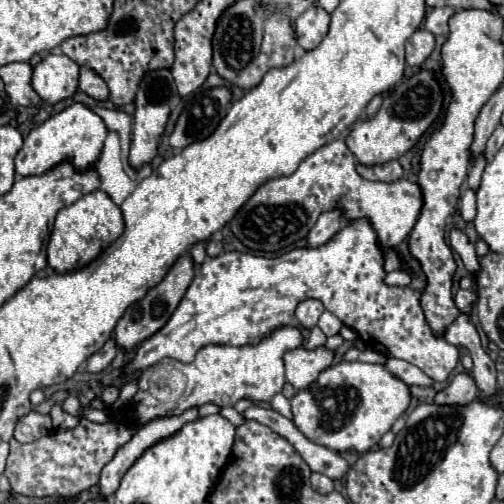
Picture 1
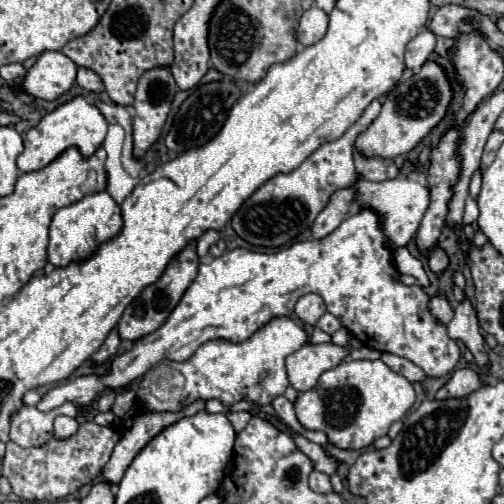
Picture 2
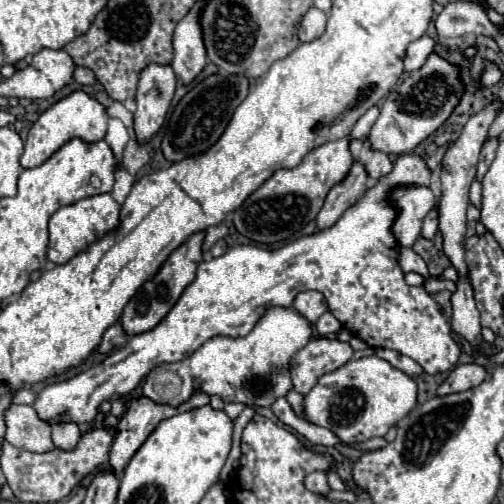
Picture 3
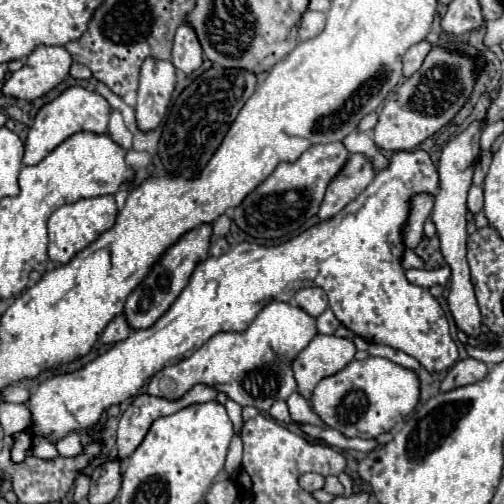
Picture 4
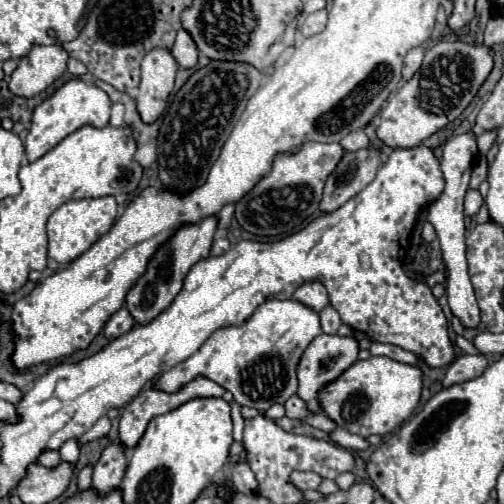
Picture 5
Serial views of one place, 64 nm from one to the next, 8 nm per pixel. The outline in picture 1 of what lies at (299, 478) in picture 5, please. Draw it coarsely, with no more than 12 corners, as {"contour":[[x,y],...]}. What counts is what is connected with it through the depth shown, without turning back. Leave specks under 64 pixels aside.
{"contour":[[312,474],[310,482],[316,492],[328,494],[334,484],[328,476]]}

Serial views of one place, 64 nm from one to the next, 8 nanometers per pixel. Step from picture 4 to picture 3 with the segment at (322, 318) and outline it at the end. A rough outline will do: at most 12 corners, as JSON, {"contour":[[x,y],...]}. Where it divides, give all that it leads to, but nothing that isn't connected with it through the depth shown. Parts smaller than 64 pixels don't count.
{"contour":[[324,312],[314,326],[322,336],[334,334],[342,324]]}

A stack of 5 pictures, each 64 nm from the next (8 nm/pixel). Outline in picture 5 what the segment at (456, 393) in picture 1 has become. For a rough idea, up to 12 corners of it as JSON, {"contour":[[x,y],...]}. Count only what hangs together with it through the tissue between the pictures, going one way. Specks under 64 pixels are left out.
{"contour":[[484,354],[458,356],[442,384],[448,388],[480,376],[488,366]]}

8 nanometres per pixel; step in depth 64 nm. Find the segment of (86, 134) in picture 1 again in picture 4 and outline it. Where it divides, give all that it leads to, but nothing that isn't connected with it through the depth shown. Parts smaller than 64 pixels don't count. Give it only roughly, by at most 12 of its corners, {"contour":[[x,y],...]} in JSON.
{"contour":[[82,86],[44,104],[26,138],[34,166],[76,132],[104,134],[110,104]]}

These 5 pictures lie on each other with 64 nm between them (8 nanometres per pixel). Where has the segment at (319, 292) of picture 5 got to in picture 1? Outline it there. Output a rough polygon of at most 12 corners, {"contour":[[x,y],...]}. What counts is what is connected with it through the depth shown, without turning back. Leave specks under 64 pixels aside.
{"contour":[[302,300],[296,318],[304,328],[314,328],[324,312],[322,302]]}

